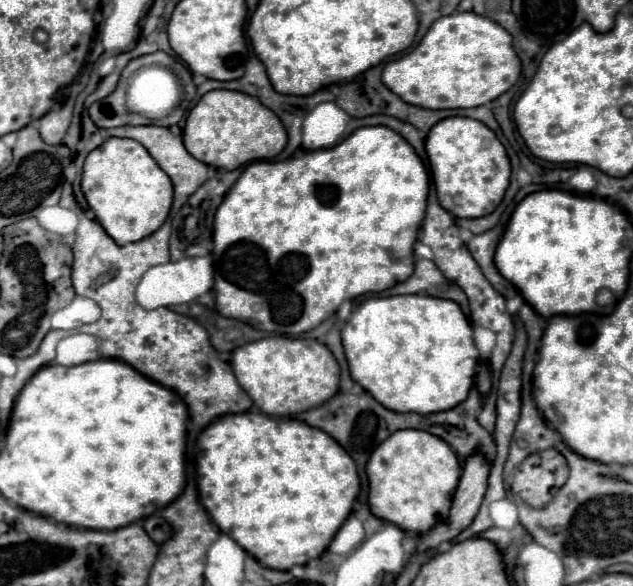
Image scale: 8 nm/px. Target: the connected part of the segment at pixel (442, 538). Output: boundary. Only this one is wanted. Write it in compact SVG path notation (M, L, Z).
M479 454L469 456L447 520L439 520L429 532L421 534L419 538L425 550L435 550L439 544L453 540L473 522L481 506L481 500L487 492L487 478L489 478L489 464Z

